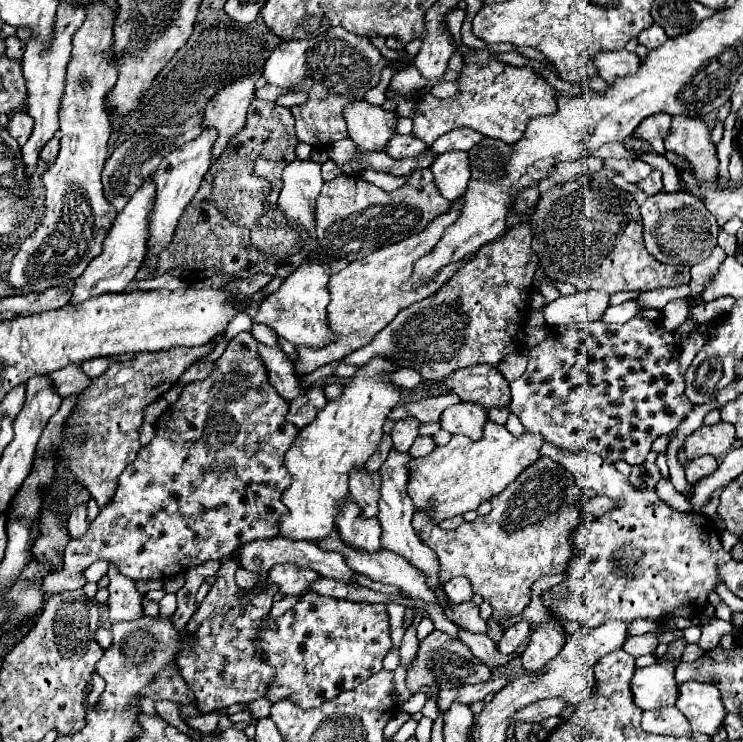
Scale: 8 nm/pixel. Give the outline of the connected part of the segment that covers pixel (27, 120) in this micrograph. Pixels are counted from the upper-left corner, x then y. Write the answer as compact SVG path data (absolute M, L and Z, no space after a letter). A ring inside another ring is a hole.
M15 111L9 117L9 133L19 143L19 147L25 145L25 141L31 135L31 131L33 131L33 119L29 117L27 111Z

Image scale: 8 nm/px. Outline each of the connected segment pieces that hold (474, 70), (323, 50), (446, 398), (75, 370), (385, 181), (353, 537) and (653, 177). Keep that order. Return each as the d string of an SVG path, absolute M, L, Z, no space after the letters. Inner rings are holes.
M491 61L489 65L467 63L457 77L457 85L459 91L453 97L437 99L425 93L419 99L417 115L413 117L413 137L421 139L427 147L455 127L471 127L485 137L515 143L523 137L533 117L557 111L557 91L529 65L513 67L499 61Z
M331 27L329 31L307 41L283 41L265 61L263 77L267 83L289 91L307 91L309 99L291 109L297 139L309 143L311 147L327 149L335 141L349 137L343 109L351 101L365 99L365 93L379 83L379 73L385 65L387 59L371 45L367 37L349 33L343 27Z
M443 393L443 395L433 395L433 397L423 398L418 402L411 402L402 406L395 406L393 413L389 415L393 420L405 419L405 417L414 417L419 423L435 423L439 421L441 413L459 403L461 399L453 393Z
M69 365L69 367L63 367L55 373L51 373L49 381L51 381L51 385L55 385L55 391L59 391L59 397L77 395L91 385L91 379L85 373L81 373L81 369L77 365Z
M367 169L367 171L363 171L361 173L361 177L363 179L369 179L373 185L377 185L377 187L381 187L381 189L397 189L403 181L405 181L405 177L395 177L395 175L387 175L387 173L379 173L379 171L371 171L371 169Z
M345 499L345 503L341 503L341 511L337 515L337 529L341 533L341 539L355 547L355 549L361 549L361 551L381 551L381 543L379 543L379 537L381 537L381 525L377 523L377 519L361 519L361 509L357 509L355 501L351 499Z
M653 171L649 175L649 179L643 179L643 183L637 185L645 195L657 195L659 191L663 191L663 181L661 181L661 173Z

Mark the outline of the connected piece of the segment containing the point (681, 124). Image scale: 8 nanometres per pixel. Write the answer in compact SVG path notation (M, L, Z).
M673 117L669 135L665 137L665 149L689 159L699 181L715 181L719 159L711 131L699 117Z

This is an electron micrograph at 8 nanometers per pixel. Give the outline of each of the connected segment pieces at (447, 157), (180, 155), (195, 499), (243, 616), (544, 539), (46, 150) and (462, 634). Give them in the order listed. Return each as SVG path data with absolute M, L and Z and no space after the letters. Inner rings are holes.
M465 151L443 153L433 163L431 171L435 175L439 193L449 201L457 201L465 193L467 181L471 179L469 155Z
M205 129L197 139L185 143L185 147L177 147L175 151L171 151L161 161L161 167L157 167L157 171L153 175L153 181L157 185L157 199L155 199L155 209L149 217L149 233L151 233L149 235L149 253L151 253L149 255L149 269L139 269L137 279L151 279L153 277L157 255L173 239L173 233L175 233L175 227L177 227L177 221L179 221L181 213L185 211L185 207L189 205L189 201L197 193L203 175L211 167L211 151L213 151L215 141L217 141L217 131L215 129Z
M239 333L237 337L233 337L225 349L225 353L217 359L217 369L203 381L195 381L189 383L179 401L175 405L171 405L161 419L157 421L157 429L155 429L155 439L147 445L141 447L137 459L133 463L129 463L125 467L125 471L119 477L119 487L117 493L113 497L113 501L101 509L101 513L89 521L89 531L85 537L81 539L71 539L71 543L65 547L65 563L61 567L61 571L51 573L43 579L43 589L47 595L53 593L61 593L61 591L73 591L73 589L81 589L87 579L83 577L83 571L95 563L97 559L103 559L107 563L113 563L121 575L129 577L129 579L163 579L163 577L173 577L179 573L185 573L209 559L223 559L227 555L231 555L233 549L237 549L243 543L255 541L255 539L273 539L277 537L277 523L281 521L281 515L285 515L285 505L281 503L281 495L285 491L285 487L289 487L289 471L285 467L285 453L291 447L291 443L295 441L299 429L295 425L291 425L285 417L287 417L287 409L289 403L285 403L285 399L281 399L277 395L277 391L271 387L271 383L267 381L267 371L257 355L257 341L253 339L251 333Z
M229 557L217 571L217 581L197 607L189 623L185 625L187 639L183 641L181 655L175 663L181 671L185 683L193 689L201 713L211 713L219 707L229 707L233 703L249 703L261 699L267 693L269 681L275 671L261 661L261 655L255 647L255 633L261 619L270 612L273 596L279 591L275 584L262 593L249 595L247 603L241 601L241 589L235 583L237 559Z
M541 457L527 467L505 491L491 497L491 513L477 517L471 523L461 523L453 531L443 531L433 525L423 513L413 515L417 537L429 545L441 563L439 581L447 583L455 575L463 575L473 583L473 593L481 595L493 607L493 617L519 615L531 599L531 585L543 575L563 573L571 547L567 535L581 517L581 489L573 475L559 463Z
M53 137L53 139L49 139L49 143L43 147L41 159L43 159L45 163L51 163L51 161L55 161L57 153L59 153L59 137Z
M459 627L459 639L473 651L473 655L477 655L489 667L501 667L501 665L507 665L513 659L511 655L503 657L497 651L495 643L485 633L471 633L471 631Z

